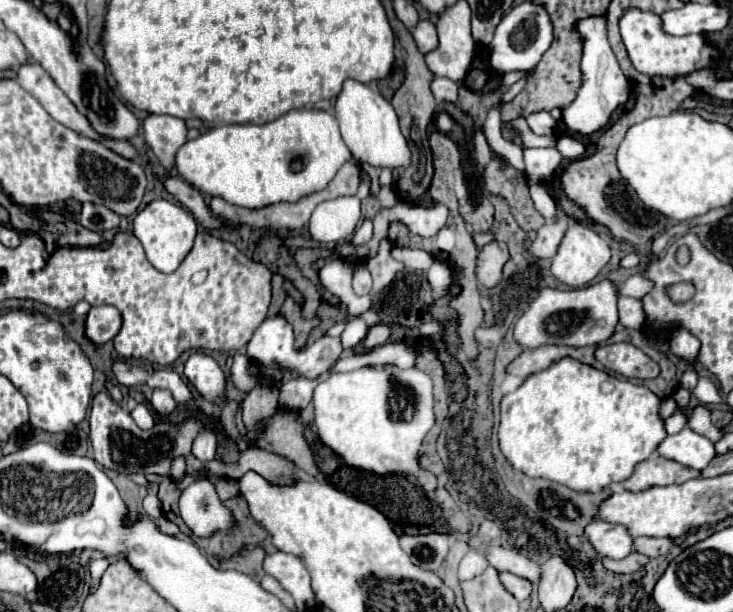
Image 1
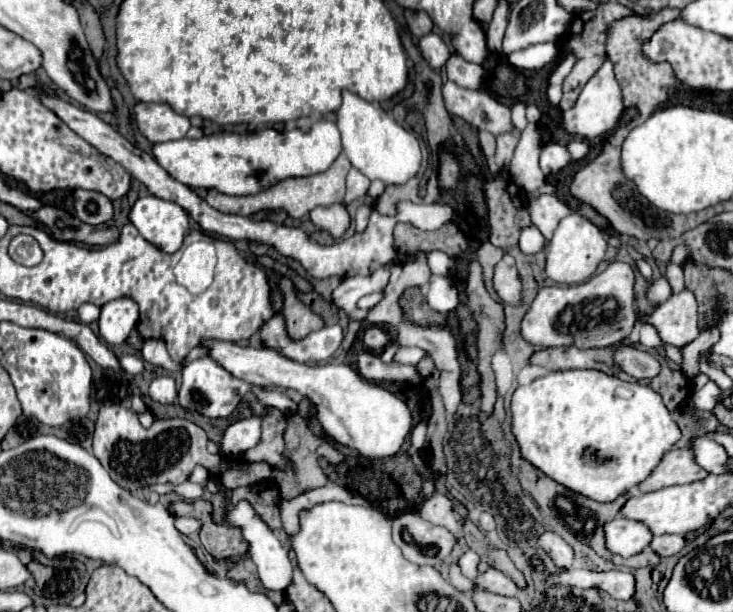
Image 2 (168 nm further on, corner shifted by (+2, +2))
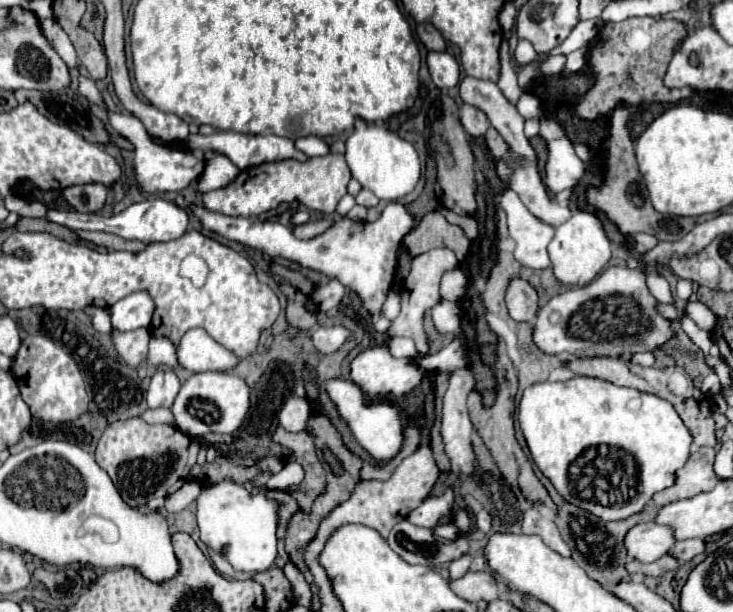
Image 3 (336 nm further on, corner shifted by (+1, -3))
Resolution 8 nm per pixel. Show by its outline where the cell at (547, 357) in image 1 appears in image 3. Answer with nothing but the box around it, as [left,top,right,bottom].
[564,358,716,446]

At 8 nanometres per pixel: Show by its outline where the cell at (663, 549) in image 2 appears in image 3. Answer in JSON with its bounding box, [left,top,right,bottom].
[670,540,704,564]

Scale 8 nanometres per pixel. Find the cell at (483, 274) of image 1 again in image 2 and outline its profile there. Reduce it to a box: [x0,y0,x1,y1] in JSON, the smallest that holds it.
[493,253,521,307]

